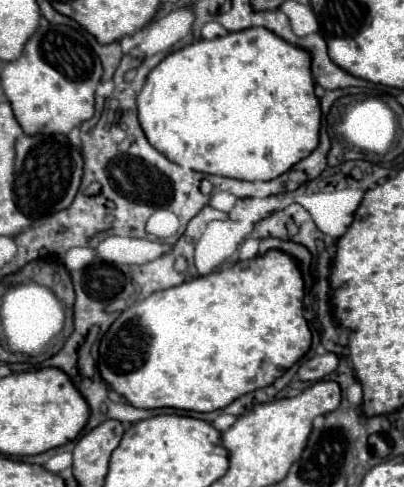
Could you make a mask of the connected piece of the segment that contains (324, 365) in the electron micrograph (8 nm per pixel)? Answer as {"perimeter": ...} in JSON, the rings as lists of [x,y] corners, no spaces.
{"perimeter":[[[325,353],[325,355],[315,355],[309,361],[301,363],[297,375],[301,381],[321,381],[335,369],[337,369],[337,355]]]}

